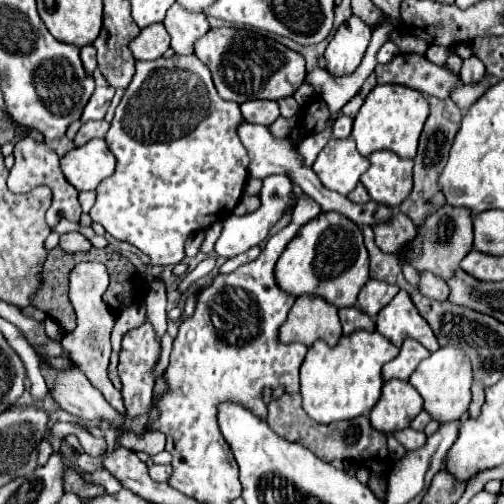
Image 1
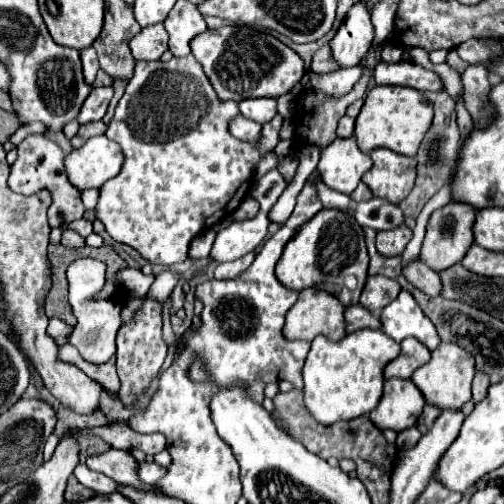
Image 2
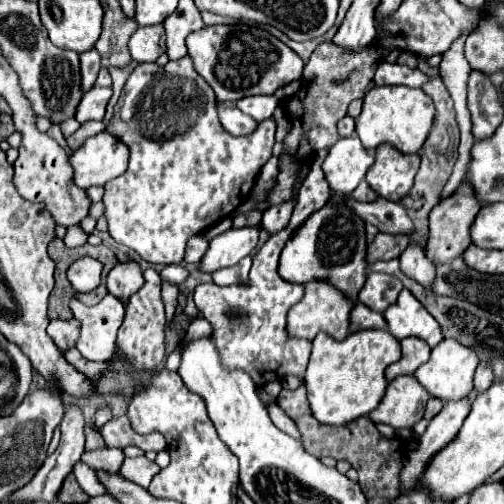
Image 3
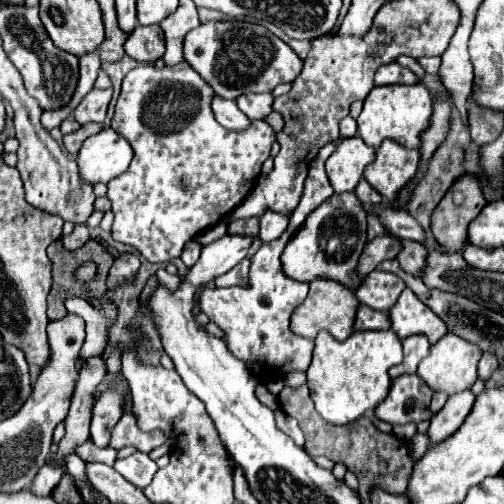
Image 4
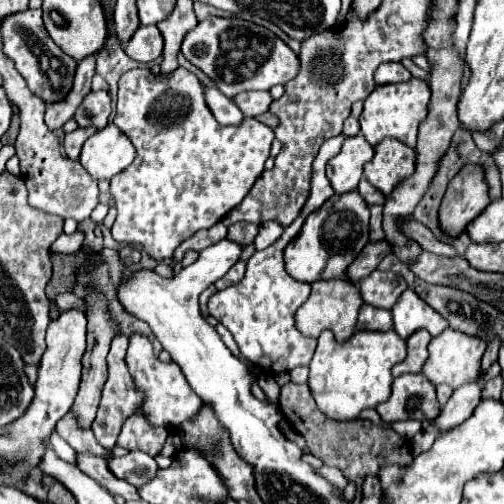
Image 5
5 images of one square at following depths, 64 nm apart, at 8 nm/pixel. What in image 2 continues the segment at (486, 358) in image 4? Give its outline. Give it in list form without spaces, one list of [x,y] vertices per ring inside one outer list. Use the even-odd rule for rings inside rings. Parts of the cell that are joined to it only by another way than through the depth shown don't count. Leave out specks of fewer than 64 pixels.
[[[476,372],[474,384],[472,384],[472,398],[474,398],[474,402],[480,402],[486,396],[488,386],[490,386],[490,380],[482,372]]]

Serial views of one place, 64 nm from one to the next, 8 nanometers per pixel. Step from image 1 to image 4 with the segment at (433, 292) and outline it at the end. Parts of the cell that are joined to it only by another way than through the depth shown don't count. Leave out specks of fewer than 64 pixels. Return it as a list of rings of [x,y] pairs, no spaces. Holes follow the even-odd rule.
[[[400,238],[400,244],[402,244],[402,250],[400,250],[400,254],[396,258],[398,258],[402,270],[406,270],[406,272],[410,272],[414,276],[420,276],[422,268],[426,266],[428,250],[422,244],[414,242],[414,240],[402,240]]]

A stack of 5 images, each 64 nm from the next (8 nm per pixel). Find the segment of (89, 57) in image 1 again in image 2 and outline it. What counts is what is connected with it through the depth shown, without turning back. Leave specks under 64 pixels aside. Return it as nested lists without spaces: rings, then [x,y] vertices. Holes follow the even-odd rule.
[[[86,48],[86,50],[80,52],[80,58],[82,58],[82,68],[84,68],[84,80],[86,80],[86,84],[92,84],[94,78],[96,78],[96,72],[100,68],[96,50],[94,48]]]

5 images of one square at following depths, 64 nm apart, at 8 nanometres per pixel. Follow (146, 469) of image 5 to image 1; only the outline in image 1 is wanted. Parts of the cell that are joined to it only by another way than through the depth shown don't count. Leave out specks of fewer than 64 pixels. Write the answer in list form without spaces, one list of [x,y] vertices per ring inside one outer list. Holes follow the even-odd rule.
[[[158,464],[148,466],[148,476],[156,482],[166,482],[170,474],[172,474],[172,466],[158,466]]]

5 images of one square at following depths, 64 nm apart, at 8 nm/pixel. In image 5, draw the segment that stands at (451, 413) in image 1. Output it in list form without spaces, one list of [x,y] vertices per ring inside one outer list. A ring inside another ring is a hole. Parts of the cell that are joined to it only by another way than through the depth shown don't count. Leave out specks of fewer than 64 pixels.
[[[446,328],[440,336],[432,338],[428,344],[428,360],[424,364],[424,374],[428,380],[438,386],[438,384],[450,384],[452,388],[458,388],[470,380],[474,380],[480,372],[480,360],[482,354],[488,346],[488,340],[480,340],[480,336],[468,336],[464,332],[456,332],[454,328]]]

